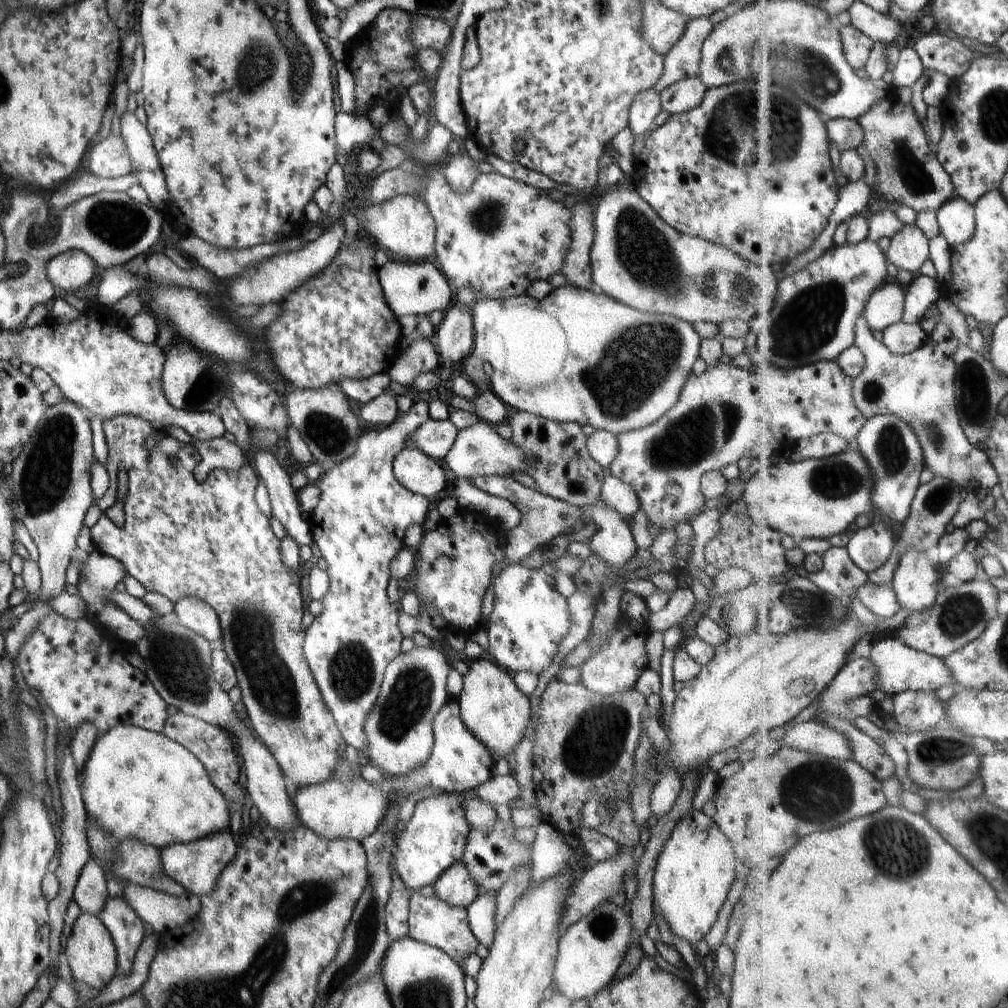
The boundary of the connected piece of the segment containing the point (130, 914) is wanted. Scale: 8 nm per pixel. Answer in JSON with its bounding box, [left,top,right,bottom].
[97,895,145,973]

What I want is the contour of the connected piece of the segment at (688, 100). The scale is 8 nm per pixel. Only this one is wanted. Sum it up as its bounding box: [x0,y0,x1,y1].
[659,77,707,115]

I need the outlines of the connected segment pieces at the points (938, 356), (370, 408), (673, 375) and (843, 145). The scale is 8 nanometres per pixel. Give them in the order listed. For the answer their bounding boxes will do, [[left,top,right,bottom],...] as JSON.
[[855,312,1001,494],[348,391,400,434],[458,284,700,435],[826,119,865,154]]

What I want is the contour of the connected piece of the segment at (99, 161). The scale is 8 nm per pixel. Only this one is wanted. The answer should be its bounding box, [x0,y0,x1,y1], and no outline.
[88,135,132,179]

